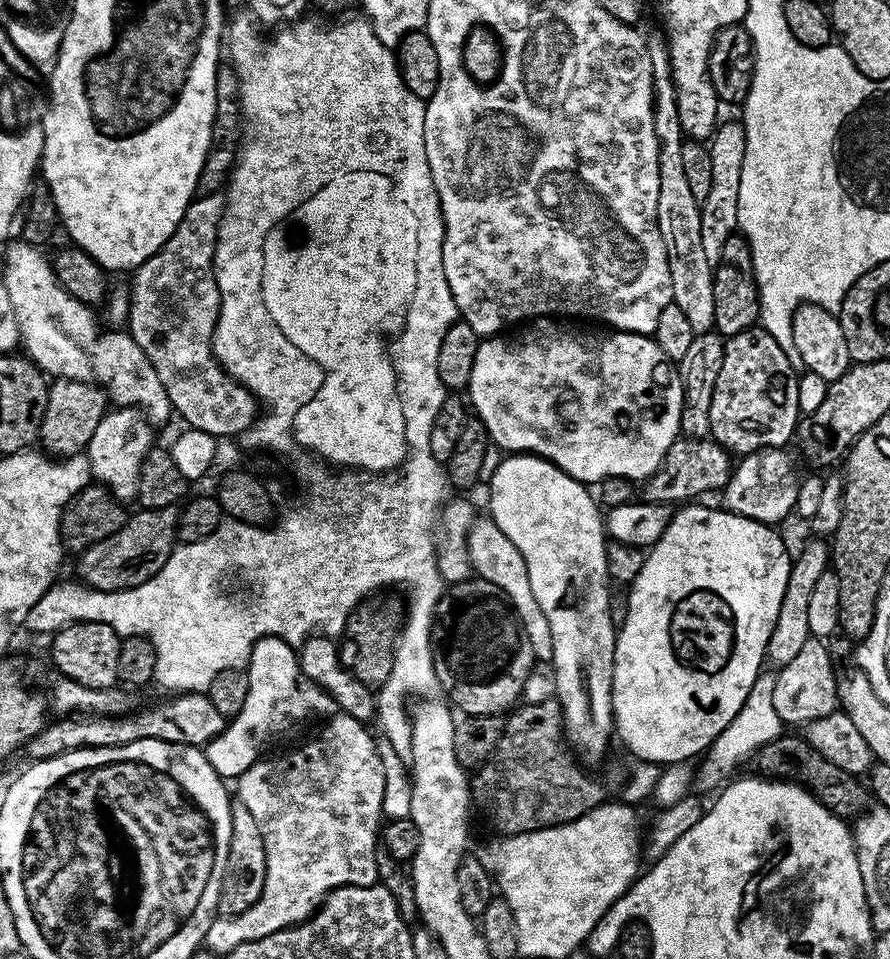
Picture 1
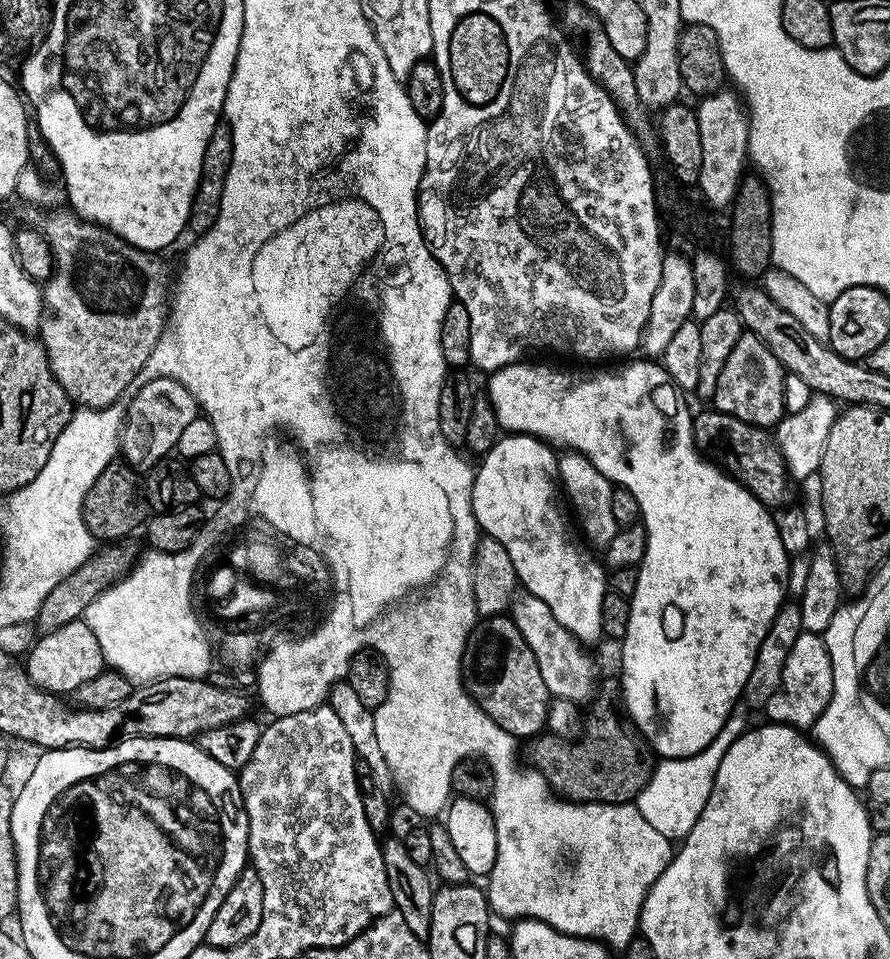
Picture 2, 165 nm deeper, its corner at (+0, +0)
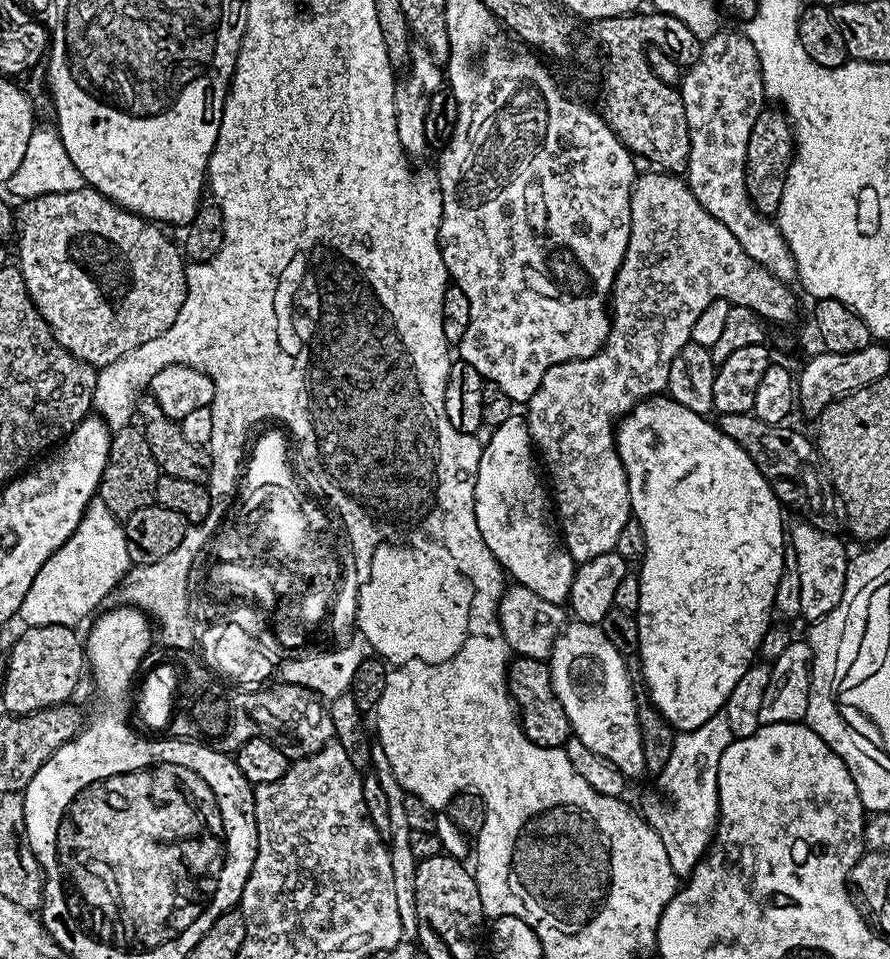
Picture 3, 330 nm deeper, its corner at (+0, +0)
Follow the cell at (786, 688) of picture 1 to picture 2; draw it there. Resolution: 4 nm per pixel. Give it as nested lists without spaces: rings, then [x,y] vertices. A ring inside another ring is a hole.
[[[803,631],[798,642],[794,642],[790,649],[790,658],[786,658],[782,682],[774,698],[770,698],[766,709],[767,719],[774,724],[788,724],[791,728],[811,729],[825,712],[835,685],[830,654],[824,645],[823,635],[819,632]]]

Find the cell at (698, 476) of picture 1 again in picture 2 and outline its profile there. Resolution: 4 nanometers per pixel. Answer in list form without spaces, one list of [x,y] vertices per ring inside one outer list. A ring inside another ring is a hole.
[[[697,411],[692,418],[692,433],[697,448],[713,464],[723,468],[746,490],[750,490],[750,494],[754,494],[758,502],[762,502],[769,510],[783,509],[789,503],[790,477],[775,435],[769,429],[747,424],[725,412],[707,411]]]

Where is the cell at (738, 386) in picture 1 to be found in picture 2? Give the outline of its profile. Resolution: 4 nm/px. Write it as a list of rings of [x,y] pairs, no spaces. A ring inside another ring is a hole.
[[[745,331],[738,342],[734,342],[734,350],[730,350],[730,358],[726,358],[722,374],[718,374],[711,407],[747,424],[771,429],[786,415],[782,398],[785,375],[785,368],[767,348],[766,342],[752,332]]]

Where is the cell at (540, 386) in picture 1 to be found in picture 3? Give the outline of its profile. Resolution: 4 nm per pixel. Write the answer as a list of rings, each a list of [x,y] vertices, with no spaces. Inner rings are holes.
[[[661,394],[639,401],[632,407],[632,411],[619,421],[616,428],[616,449],[626,470],[632,514],[646,534],[646,554],[638,568],[640,604],[634,613],[638,622],[638,655],[644,672],[643,683],[648,684],[646,692],[651,696],[653,706],[671,722],[677,733],[698,730],[702,722],[710,722],[714,714],[724,710],[724,704],[730,698],[730,690],[738,686],[738,678],[742,678],[742,674],[746,674],[746,670],[752,667],[757,659],[762,638],[773,623],[774,590],[778,590],[778,578],[782,578],[784,573],[786,524],[784,528],[785,513],[782,511],[780,499],[776,497],[750,454],[746,454],[746,450],[742,450],[738,442],[726,438],[720,427],[710,421],[708,416],[694,414],[694,410],[686,410],[686,406],[682,406],[677,400]]]

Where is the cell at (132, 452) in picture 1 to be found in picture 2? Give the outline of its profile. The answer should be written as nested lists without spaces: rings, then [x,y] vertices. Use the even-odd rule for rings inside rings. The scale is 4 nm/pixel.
[[[163,376],[157,380],[150,381],[149,384],[144,384],[142,387],[135,389],[134,395],[136,397],[130,402],[127,401],[126,404],[124,431],[120,434],[118,448],[122,453],[123,459],[131,464],[133,468],[148,470],[159,460],[165,459],[175,449],[178,438],[182,435],[182,429],[189,422],[194,422],[194,418],[198,414],[198,405],[190,394],[190,390],[186,390],[186,386],[182,386],[170,376]]]

